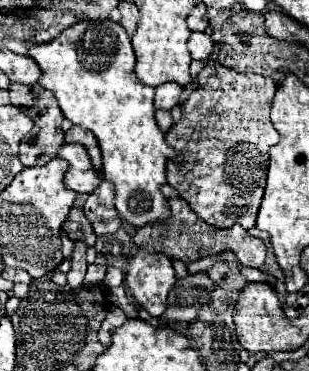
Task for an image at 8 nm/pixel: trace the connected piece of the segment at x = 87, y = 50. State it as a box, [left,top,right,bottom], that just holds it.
[28,19,176,229]

